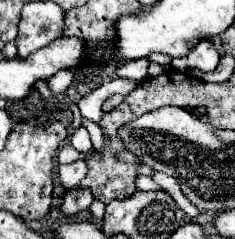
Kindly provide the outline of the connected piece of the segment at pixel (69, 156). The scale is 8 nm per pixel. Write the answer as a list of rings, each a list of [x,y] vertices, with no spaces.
[[[63,145],[61,149],[59,149],[59,153],[57,153],[57,161],[59,163],[73,163],[73,161],[79,161],[79,159],[87,159],[89,155],[85,155],[85,153],[79,153],[75,147],[71,147],[71,145]]]

